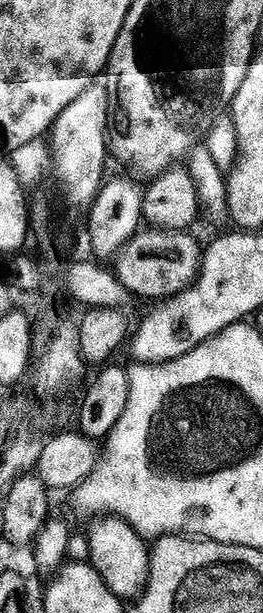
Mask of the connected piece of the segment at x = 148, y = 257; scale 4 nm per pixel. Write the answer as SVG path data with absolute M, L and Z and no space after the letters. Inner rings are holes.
M150 227L139 231L117 253L112 269L116 278L130 295L138 297L175 297L189 289L197 277L202 263L203 250L186 231L171 231L165 227Z

